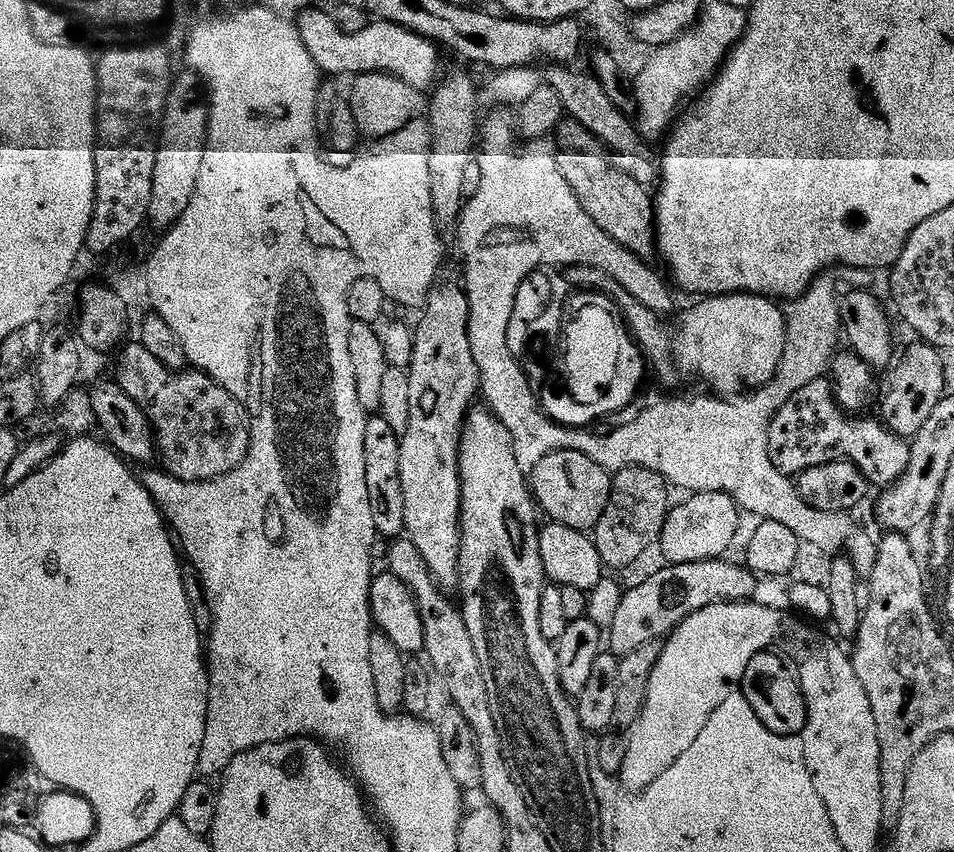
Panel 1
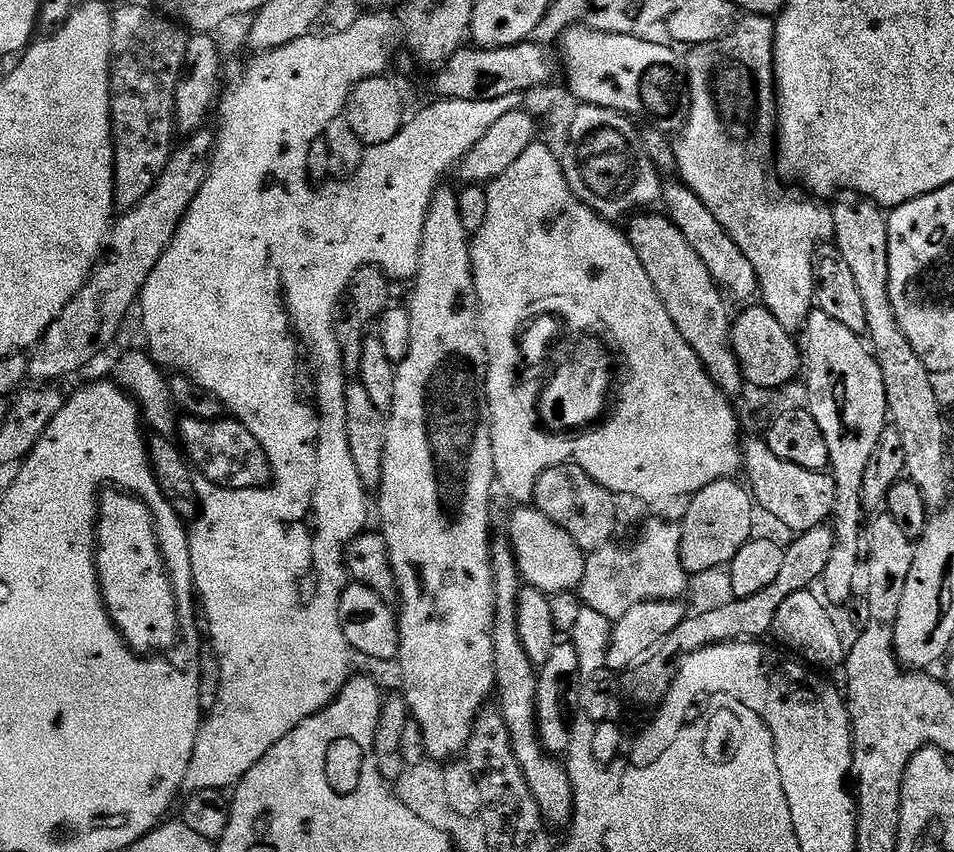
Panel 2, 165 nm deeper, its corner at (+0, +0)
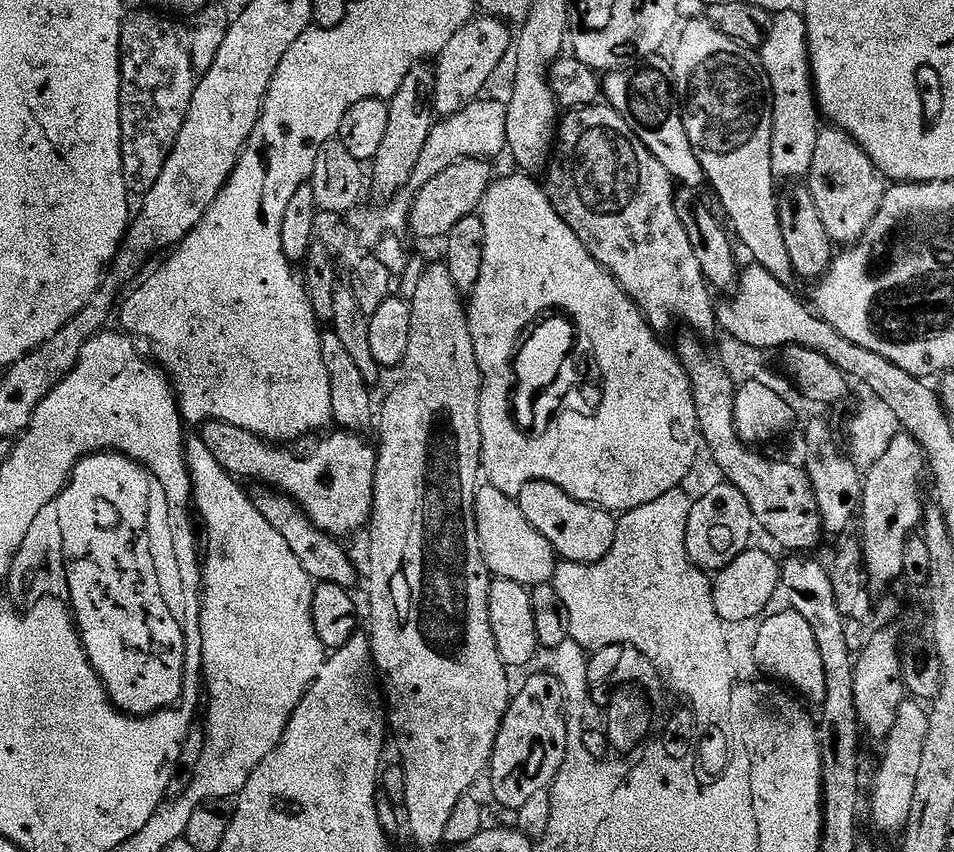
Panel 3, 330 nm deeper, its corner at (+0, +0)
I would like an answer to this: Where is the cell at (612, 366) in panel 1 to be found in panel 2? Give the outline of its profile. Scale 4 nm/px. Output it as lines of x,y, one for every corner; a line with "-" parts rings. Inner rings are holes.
592,340
582,343
559,365
556,372
551,373
549,380
552,381
545,388
543,385
538,396
539,423
548,430
584,430
595,425
605,415
610,404
604,397
604,388
608,388
609,366
607,347
597,346

